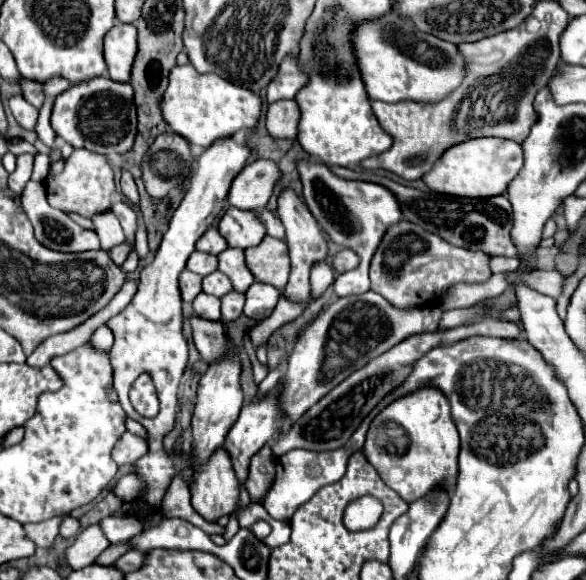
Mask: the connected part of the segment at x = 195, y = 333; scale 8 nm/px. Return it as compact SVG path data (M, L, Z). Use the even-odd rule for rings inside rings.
M192 315L192 339L206 363L212 363L216 357L222 357L228 349L228 341L224 335L224 325L220 321L208 321Z

